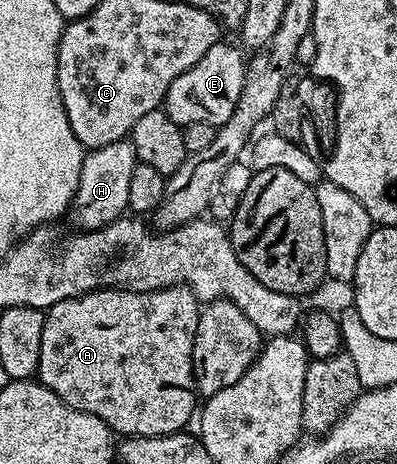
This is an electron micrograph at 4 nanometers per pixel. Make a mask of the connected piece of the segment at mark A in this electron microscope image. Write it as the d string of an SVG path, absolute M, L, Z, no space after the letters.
M160 287L157 291L131 291L128 289L106 289L92 291L74 299L64 299L45 311L43 325L43 345L39 348L39 365L36 378L51 389L69 407L79 409L83 413L91 413L99 417L109 426L109 430L121 437L138 435L175 435L186 430L189 418L194 418L199 407L199 396L193 382L193 346L197 336L197 326L201 316L201 307L195 293L189 287Z

